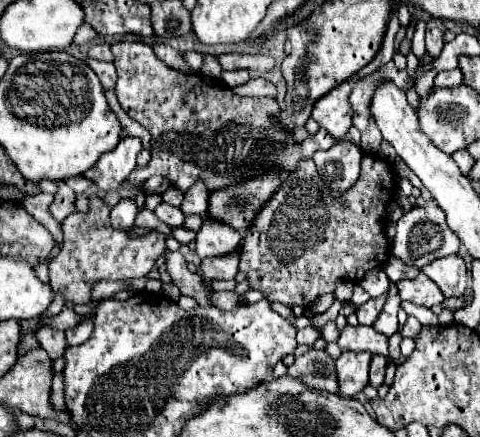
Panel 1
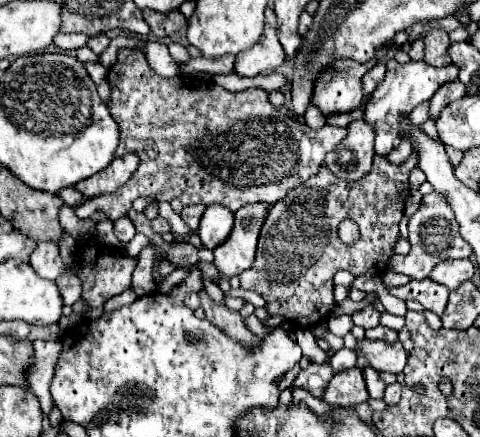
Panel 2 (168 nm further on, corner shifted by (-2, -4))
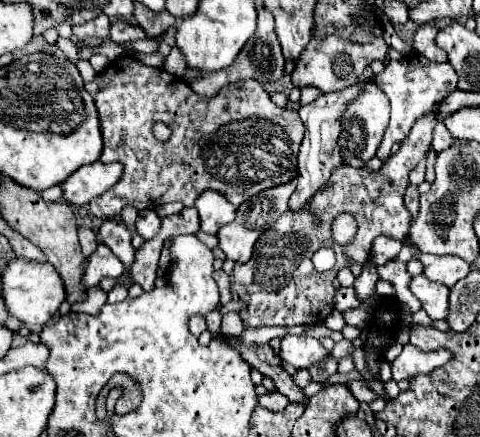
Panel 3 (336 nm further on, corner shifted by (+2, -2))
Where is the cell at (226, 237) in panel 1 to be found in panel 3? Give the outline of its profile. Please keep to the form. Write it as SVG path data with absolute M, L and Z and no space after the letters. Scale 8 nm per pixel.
M204 190L204 194L196 198L194 206L200 214L200 226L208 234L216 234L224 224L236 218L236 208L214 190Z

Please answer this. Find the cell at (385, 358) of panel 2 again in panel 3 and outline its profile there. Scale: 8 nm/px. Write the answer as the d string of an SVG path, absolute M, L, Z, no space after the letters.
M406 344L402 354L394 360L392 364L392 376L394 380L410 380L420 374L430 374L436 368L444 366L448 360L452 360L454 354L450 350L434 350L434 352L424 352L412 344Z

